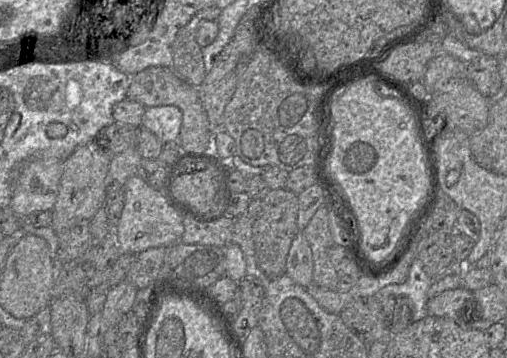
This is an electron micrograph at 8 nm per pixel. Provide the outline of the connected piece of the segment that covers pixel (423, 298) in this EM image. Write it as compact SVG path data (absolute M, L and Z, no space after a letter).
M419 258L411 264L407 280L401 284L389 284L378 292L382 300L389 296L406 297L411 302L412 322L419 321L429 315L429 286L431 277L424 271Z

